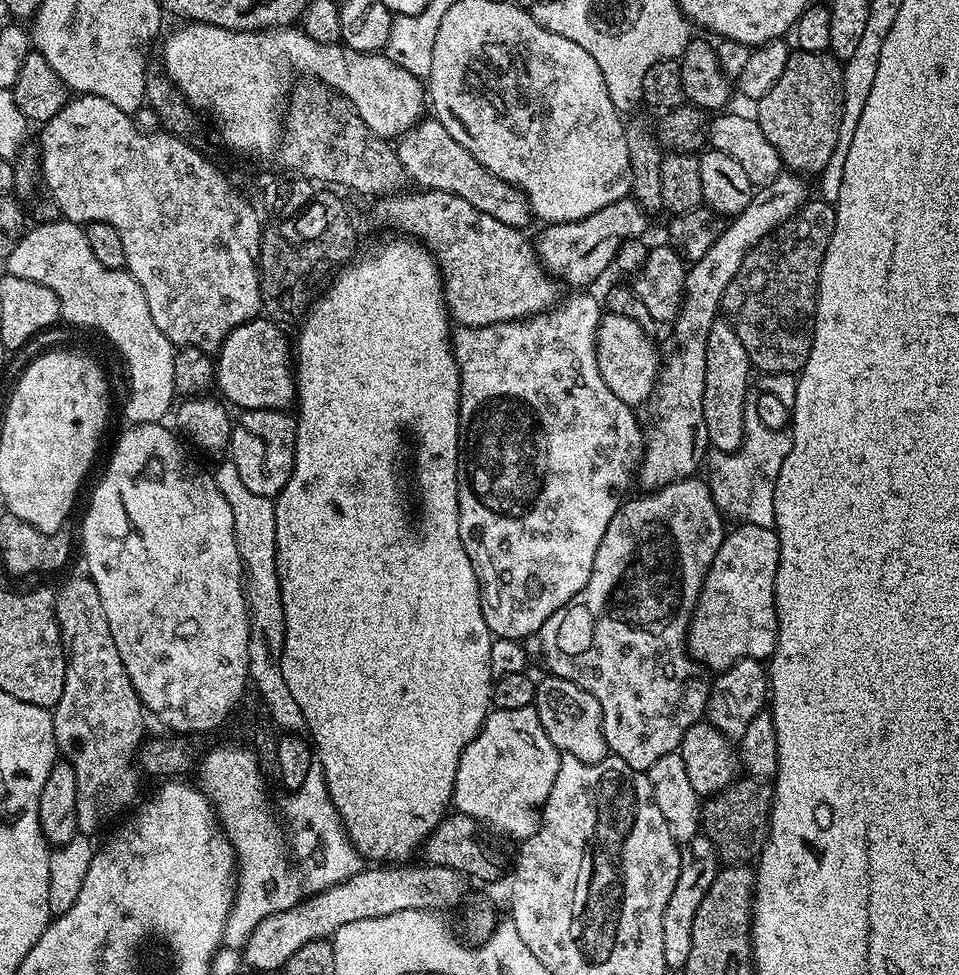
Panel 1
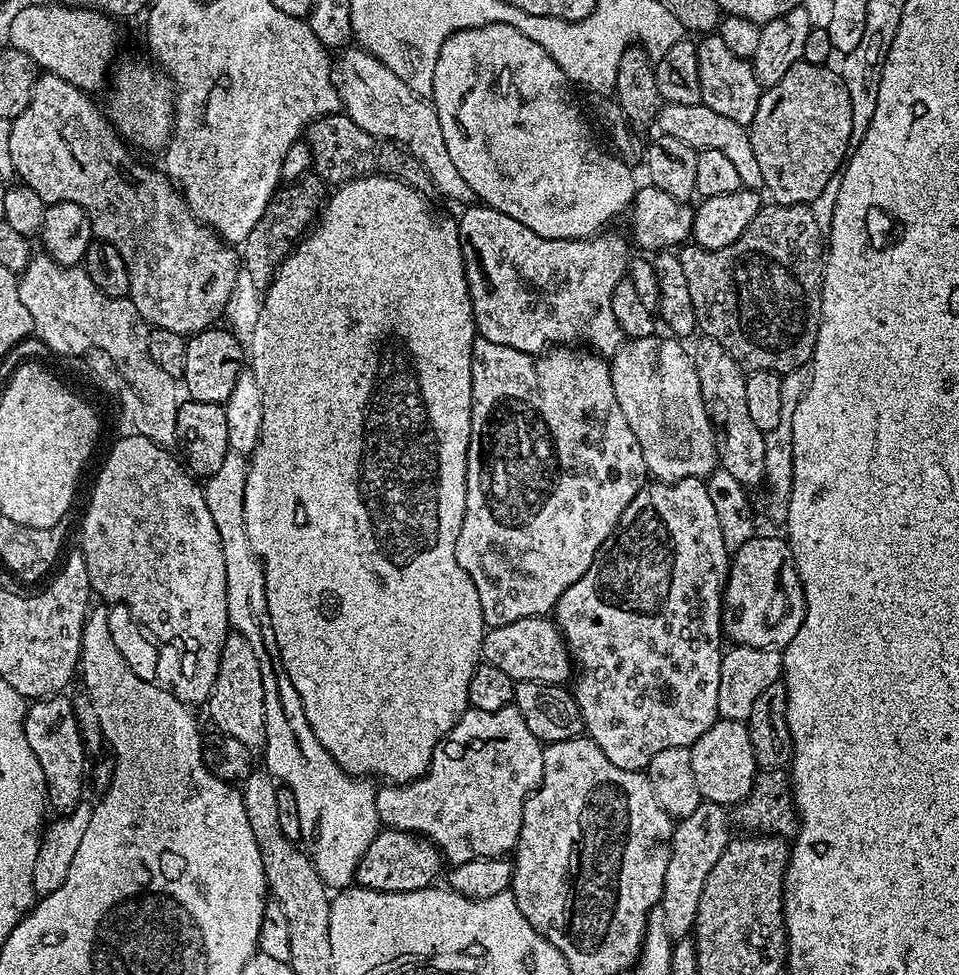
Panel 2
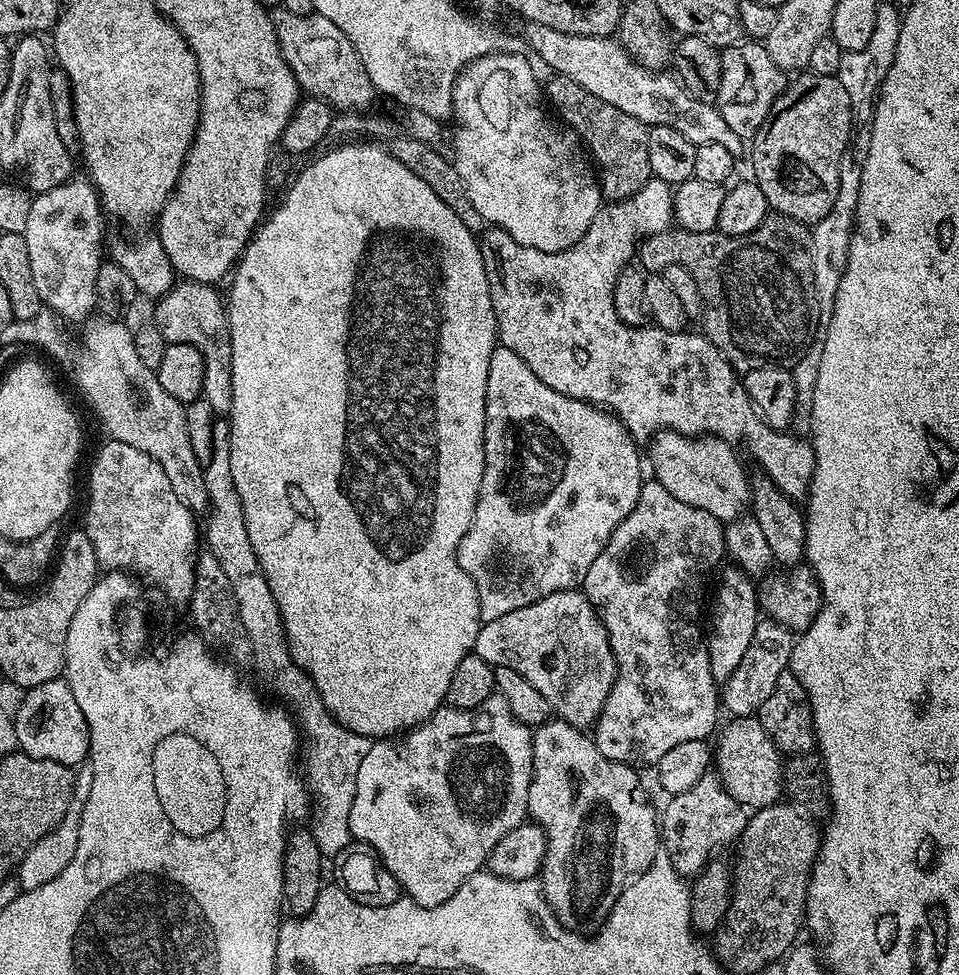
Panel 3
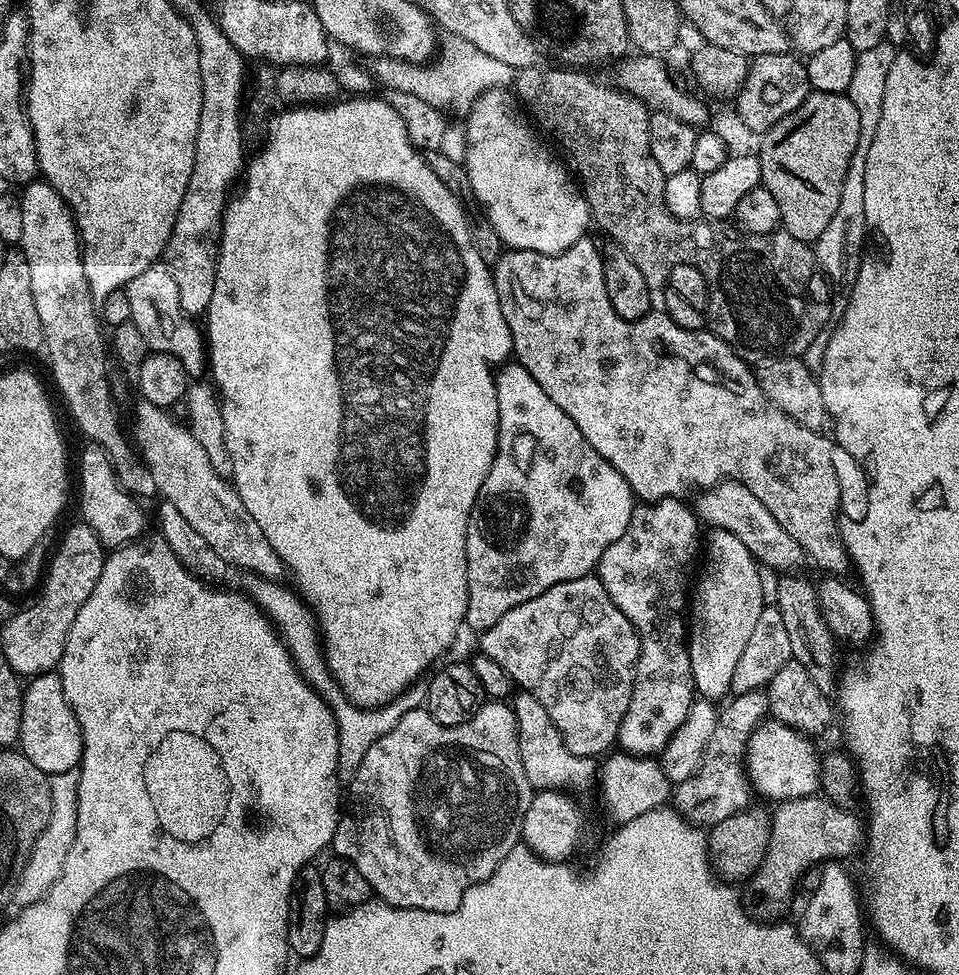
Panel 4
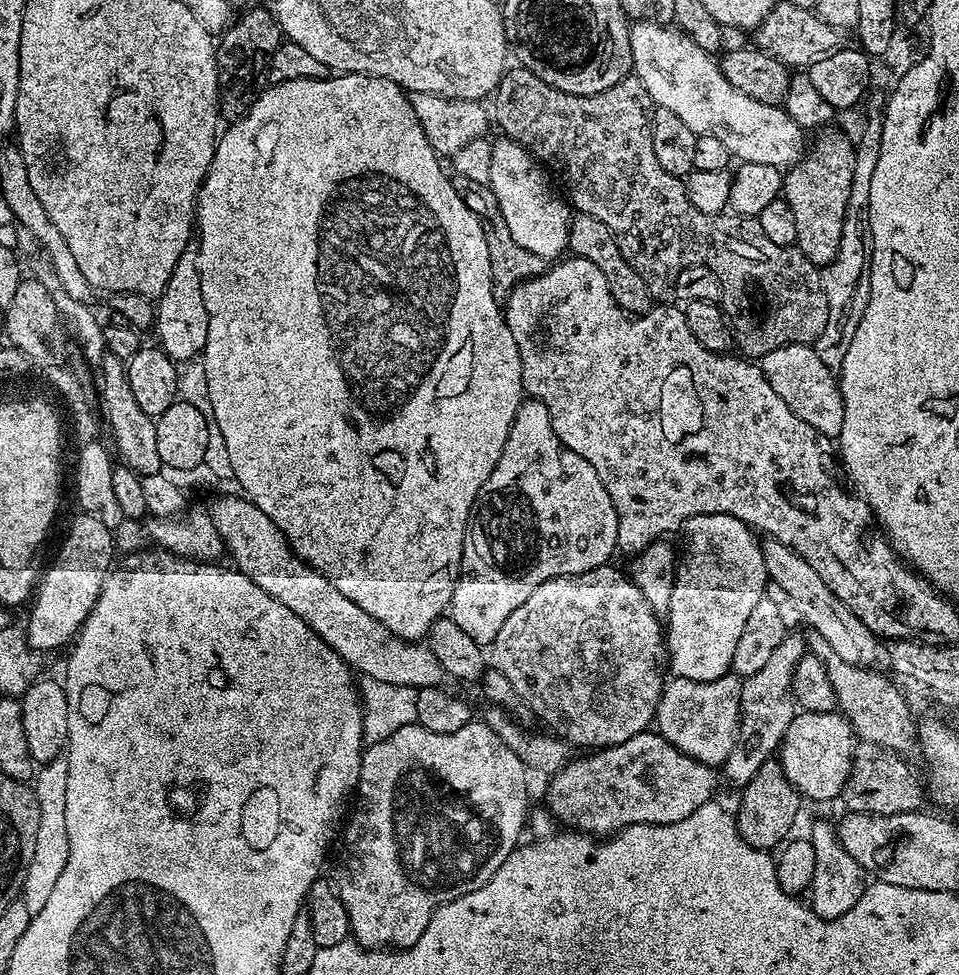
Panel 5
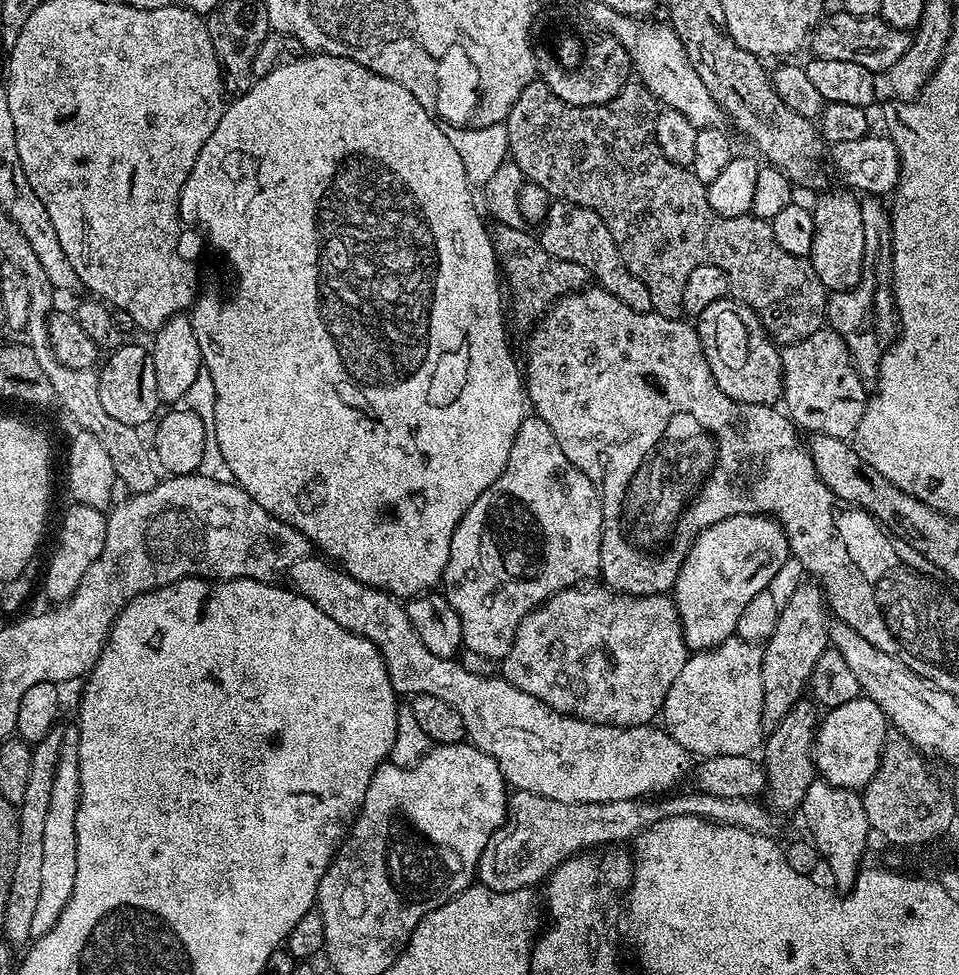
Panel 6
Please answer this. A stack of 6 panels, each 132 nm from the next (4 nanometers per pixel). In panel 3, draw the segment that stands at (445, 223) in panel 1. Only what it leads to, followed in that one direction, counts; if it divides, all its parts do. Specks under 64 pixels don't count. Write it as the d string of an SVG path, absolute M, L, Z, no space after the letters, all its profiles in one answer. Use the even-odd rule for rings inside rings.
M652 176L634 195L625 196L622 200L608 202L601 206L598 214L594 214L594 222L590 222L590 230L586 230L584 237L578 242L574 242L574 246L561 252L534 250L530 246L522 246L518 242L514 242L514 238L510 238L510 234L506 234L506 230L495 226L485 227L484 231L479 233L478 239L482 250L482 262L486 266L486 278L490 282L490 298L494 306L496 334L499 343L503 347L514 350L514 354L518 354L518 358L522 358L522 362L526 362L526 366L530 366L530 370L534 370L534 374L538 374L538 378L542 378L542 382L546 382L546 386L558 390L558 394L566 394L570 398L584 400L587 404L595 404L597 408L603 408L611 412L613 416L618 417L623 422L624 428L632 435L632 439L637 442L651 441L657 432L665 430L681 432L684 436L716 436L719 440L724 440L733 446L740 446L744 440L749 454L760 463L759 471L770 477L782 490L782 494L788 496L789 500L793 502L803 501L807 497L808 487L812 481L814 466L816 465L816 455L811 443L807 439L797 438L791 431L774 429L761 418L756 407L752 404L752 399L746 394L743 379L738 378L738 373L733 368L732 363L708 341L707 336L703 334L691 336L691 331L688 330L667 332L655 326L632 328L626 322L622 322L622 318L618 318L618 314L614 310L614 282L618 282L618 274L622 274L622 270L633 263L640 241L645 236L667 232L669 228L673 227L673 191L673 185L662 182L662 178Z

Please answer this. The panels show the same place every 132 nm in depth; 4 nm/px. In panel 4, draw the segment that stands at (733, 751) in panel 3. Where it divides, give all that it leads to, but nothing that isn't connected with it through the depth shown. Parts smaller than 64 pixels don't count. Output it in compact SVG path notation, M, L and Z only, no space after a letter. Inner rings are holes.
M765 718L750 734L744 755L746 779L751 791L771 802L817 795L820 786L820 756L811 739L782 722Z

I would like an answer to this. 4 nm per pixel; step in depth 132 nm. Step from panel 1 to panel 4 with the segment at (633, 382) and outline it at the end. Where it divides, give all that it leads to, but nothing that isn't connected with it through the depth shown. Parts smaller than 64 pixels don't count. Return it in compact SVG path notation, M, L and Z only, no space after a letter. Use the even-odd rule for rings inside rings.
M721 480L713 488L701 491L696 498L694 511L697 517L705 525L708 523L709 529L730 530L730 534L737 536L763 567L772 568L779 574L788 574L799 569L796 567L800 563L805 563L802 546L798 546L798 542L794 542L794 538L790 538L790 534L782 530L778 518L774 518L774 514L770 514L770 510L766 510L766 506L762 506L762 502L758 502L758 498L754 498L754 494L750 494L750 490L746 490L746 486L742 486L737 480Z

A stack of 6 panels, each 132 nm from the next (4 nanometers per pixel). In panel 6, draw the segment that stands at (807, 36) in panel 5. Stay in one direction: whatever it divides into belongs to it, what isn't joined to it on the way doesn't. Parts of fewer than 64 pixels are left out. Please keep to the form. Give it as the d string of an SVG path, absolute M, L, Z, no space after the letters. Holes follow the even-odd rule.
M837 10L833 16L825 15L814 29L816 36L816 56L822 58L838 58L838 62L858 62L858 66L866 66L873 74L884 74L898 58L907 50L910 36L907 31L892 28L884 23L879 15L851 16L849 12Z

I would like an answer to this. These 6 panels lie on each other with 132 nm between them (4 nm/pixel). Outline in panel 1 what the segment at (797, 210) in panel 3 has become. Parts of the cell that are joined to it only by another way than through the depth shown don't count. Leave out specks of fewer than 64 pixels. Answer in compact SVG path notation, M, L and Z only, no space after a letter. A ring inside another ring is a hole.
M793 51L786 62L786 70L782 70L782 78L770 86L770 94L766 94L755 105L754 119L762 126L762 134L766 134L766 142L778 150L781 165L789 173L805 174L823 172L826 162L830 162L830 154L834 154L834 146L838 146L838 126L842 126L842 106L844 105L844 69L841 61L828 52Z

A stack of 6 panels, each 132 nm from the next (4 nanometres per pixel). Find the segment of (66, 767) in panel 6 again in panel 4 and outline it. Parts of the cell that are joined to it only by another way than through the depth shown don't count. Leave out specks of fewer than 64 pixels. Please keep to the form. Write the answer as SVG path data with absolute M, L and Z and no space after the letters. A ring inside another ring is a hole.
M71 768L50 779L50 822L46 822L46 830L38 834L34 842L34 850L30 850L30 858L26 858L26 866L22 866L22 874L18 874L18 886L14 886L12 904L17 909L29 908L38 902L58 882L62 874L62 866L66 866L66 858L70 855L70 846L76 841L78 830L78 778L77 769Z

